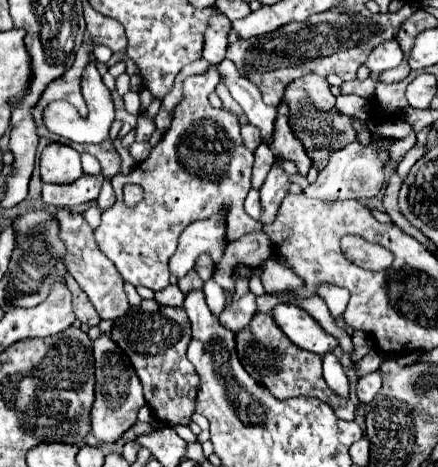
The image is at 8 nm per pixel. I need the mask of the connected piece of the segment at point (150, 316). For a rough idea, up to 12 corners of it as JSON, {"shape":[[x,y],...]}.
{"shape":[[143,300],[111,338],[153,416],[189,424],[199,378],[183,308]]}

